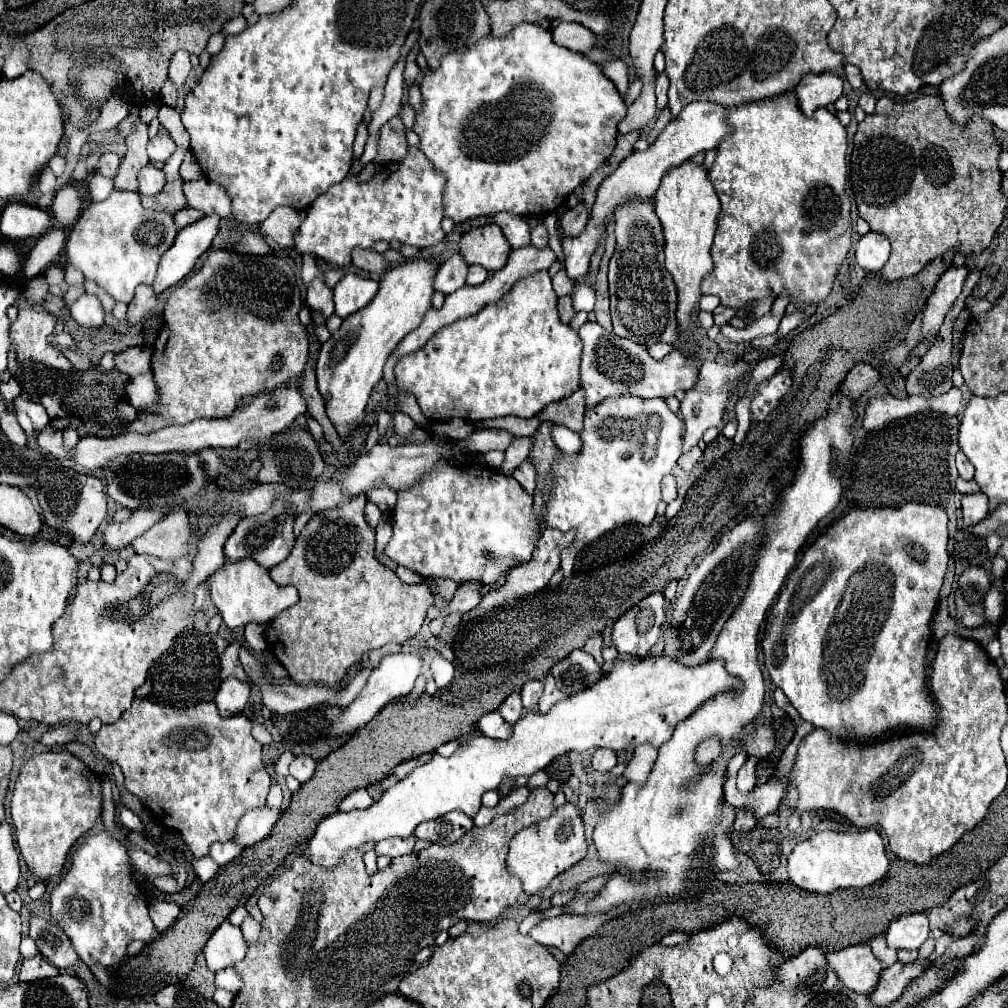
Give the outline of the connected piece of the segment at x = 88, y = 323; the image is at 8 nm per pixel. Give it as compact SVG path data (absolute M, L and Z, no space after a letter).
M82 295L72 307L70 307L72 319L86 329L96 329L104 323L104 311L96 295Z

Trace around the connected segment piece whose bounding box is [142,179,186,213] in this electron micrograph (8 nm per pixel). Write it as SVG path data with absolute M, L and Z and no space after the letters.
M176 179L168 187L164 187L158 195L154 197L142 197L144 207L154 209L154 211L166 211L166 213L176 213L178 209L186 207L186 197L182 193L182 179Z

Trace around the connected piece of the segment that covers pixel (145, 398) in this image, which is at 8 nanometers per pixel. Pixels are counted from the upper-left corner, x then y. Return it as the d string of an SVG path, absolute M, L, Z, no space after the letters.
M152 373L132 377L126 383L126 397L136 409L144 409L156 401L156 383Z

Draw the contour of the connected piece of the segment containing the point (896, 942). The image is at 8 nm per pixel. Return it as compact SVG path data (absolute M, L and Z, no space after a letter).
M908 913L892 921L892 947L918 949L928 939L926 913Z

